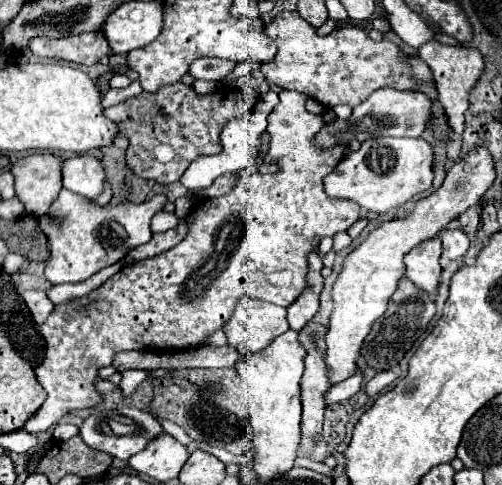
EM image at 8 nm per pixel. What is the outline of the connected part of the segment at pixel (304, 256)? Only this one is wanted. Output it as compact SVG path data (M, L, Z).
M282 90L280 102L268 116L268 132L272 142L265 156L265 164L275 159L280 166L276 174L250 174L248 170L238 172L238 182L228 194L208 198L190 212L192 220L188 234L180 244L154 258L124 266L118 274L108 278L88 296L54 308L50 318L40 326L40 332L46 340L46 352L42 364L36 368L38 382L48 392L48 398L24 424L26 432L44 432L54 426L66 412L96 406L102 400L94 388L98 368L110 366L114 354L120 350L164 352L200 346L206 336L224 326L242 296L258 298L284 308L300 296L300 292L306 288L308 254L318 246L322 238L334 236L340 230L348 230L360 218L358 204L334 200L324 194L322 178L334 170L338 156L334 150L316 150L312 146L312 134L322 126L324 120L304 108L306 100L306 94Z

